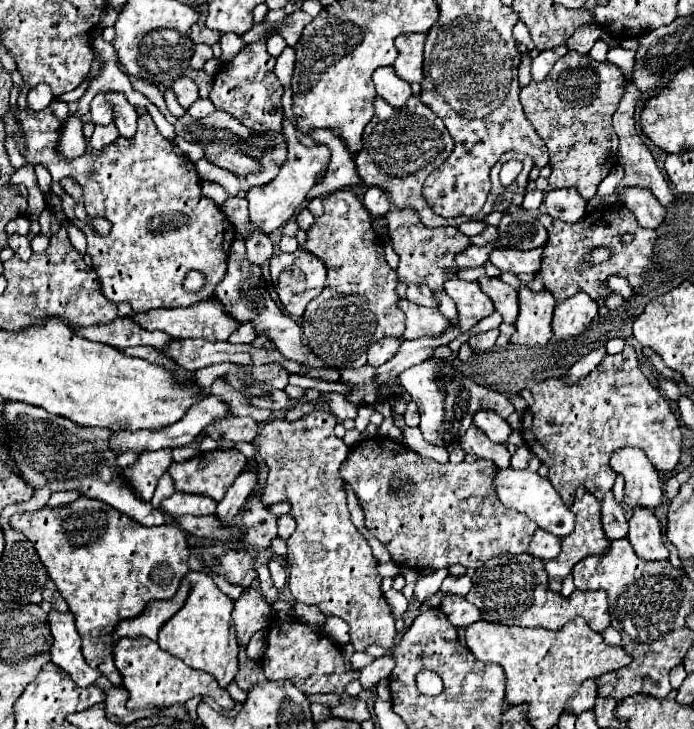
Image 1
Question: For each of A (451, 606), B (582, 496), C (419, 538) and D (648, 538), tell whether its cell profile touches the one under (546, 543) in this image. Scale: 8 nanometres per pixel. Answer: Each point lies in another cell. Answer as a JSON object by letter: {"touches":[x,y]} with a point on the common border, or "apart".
{"A":"apart","B":{"touches":[557,554]},"C":{"touches":[530,540]},"D":"apart"}

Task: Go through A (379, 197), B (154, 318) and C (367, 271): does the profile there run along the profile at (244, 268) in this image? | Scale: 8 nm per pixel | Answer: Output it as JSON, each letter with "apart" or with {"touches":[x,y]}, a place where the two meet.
{"A":"apart","B":{"touches":[225,312]},"C":{"touches":[308,345]}}

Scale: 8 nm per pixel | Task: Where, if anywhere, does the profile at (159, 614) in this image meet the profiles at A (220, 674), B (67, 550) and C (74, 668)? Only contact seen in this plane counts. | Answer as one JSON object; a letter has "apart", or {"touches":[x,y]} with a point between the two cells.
{"A":{"touches":[178,609]},"B":{"touches":[145,608]},"C":"apart"}

